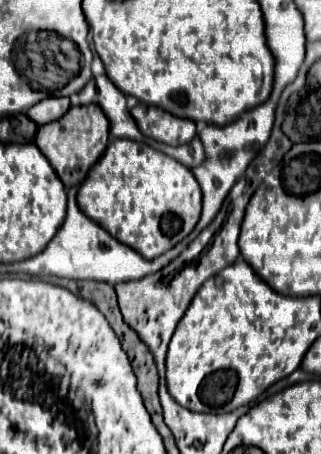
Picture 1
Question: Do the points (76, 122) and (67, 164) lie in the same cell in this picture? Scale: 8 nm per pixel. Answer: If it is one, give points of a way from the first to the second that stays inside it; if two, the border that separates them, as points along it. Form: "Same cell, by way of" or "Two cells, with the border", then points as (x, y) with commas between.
Same cell, by way of (65, 145)

